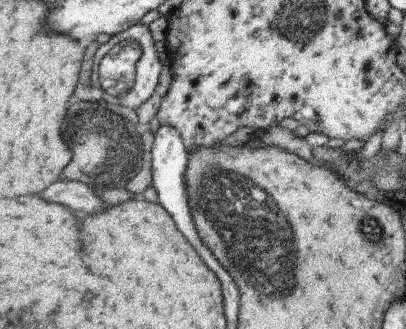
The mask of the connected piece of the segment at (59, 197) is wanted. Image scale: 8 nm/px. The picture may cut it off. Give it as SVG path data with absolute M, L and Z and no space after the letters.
M59 180L57 184L49 186L43 192L43 198L49 202L65 204L65 206L75 208L85 214L97 214L97 212L103 212L105 208L109 208L89 184L69 182L69 180Z

